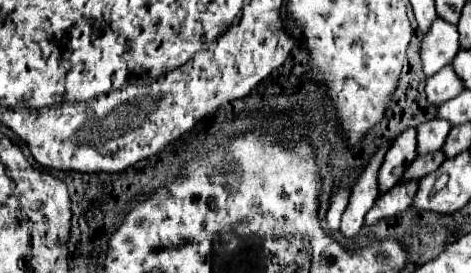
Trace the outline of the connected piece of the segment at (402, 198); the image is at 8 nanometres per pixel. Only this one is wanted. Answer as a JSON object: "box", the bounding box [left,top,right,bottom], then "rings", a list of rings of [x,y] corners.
{"box":[364,181,418,227],"rings":[[[418,181],[414,183],[398,183],[396,187],[392,187],[390,191],[386,191],[384,195],[380,195],[374,203],[374,207],[366,213],[364,225],[372,227],[380,221],[388,221],[396,215],[400,215],[402,211],[406,211],[416,195],[418,189]]]}

